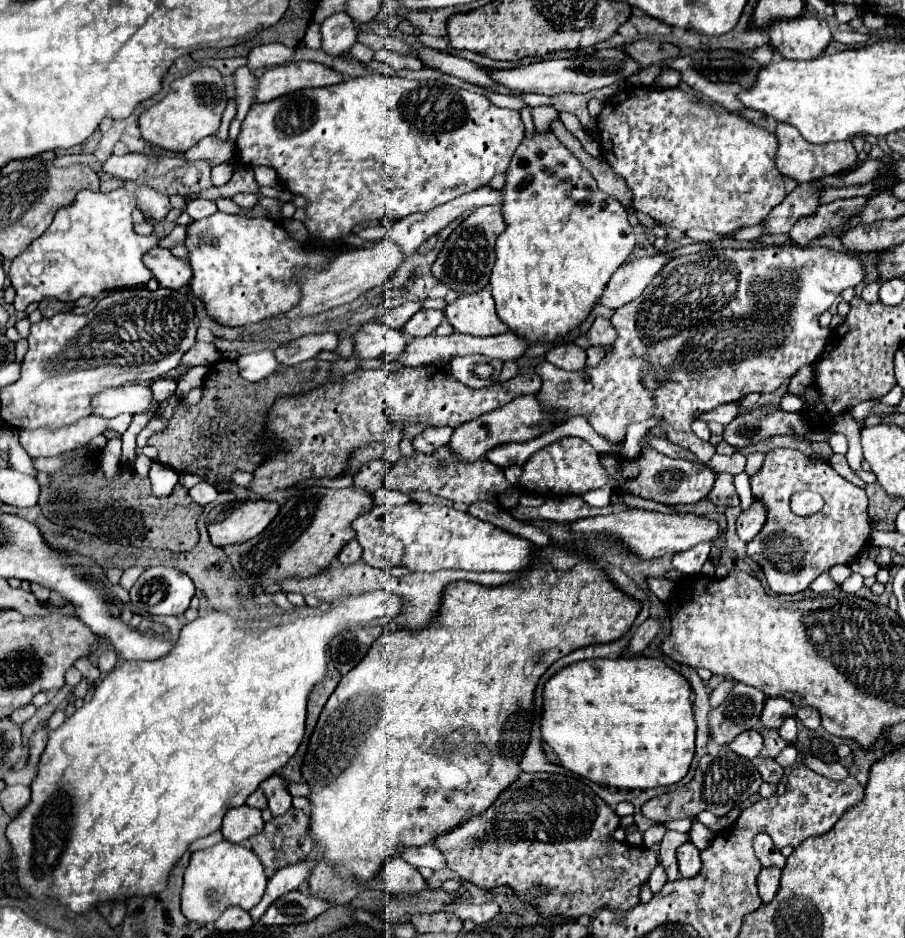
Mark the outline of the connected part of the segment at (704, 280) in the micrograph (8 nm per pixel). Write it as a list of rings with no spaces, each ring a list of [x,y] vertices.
[[[783,244],[739,250],[709,248],[675,258],[653,278],[639,298],[615,310],[611,322],[619,336],[595,368],[565,372],[549,362],[537,366],[537,374],[543,378],[539,400],[547,408],[555,408],[561,416],[587,416],[597,434],[611,442],[623,440],[625,428],[631,422],[645,422],[651,416],[663,416],[661,426],[669,440],[693,450],[699,462],[707,466],[715,454],[715,446],[699,440],[691,432],[695,414],[709,412],[719,404],[737,402],[749,392],[775,392],[791,376],[787,390],[805,406],[807,400],[803,394],[807,386],[813,384],[815,376],[815,364],[811,362],[821,356],[831,334],[829,328],[819,326],[819,316],[829,310],[845,288],[857,286],[863,280],[863,260],[855,254],[835,252],[821,246]]]

